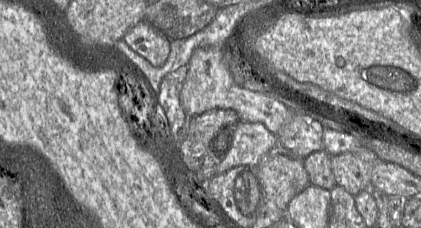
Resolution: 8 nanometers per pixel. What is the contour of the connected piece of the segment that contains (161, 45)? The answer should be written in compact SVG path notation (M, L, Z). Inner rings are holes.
M142 19L123 36L124 41L153 66L162 65L170 53L170 39L157 27Z

